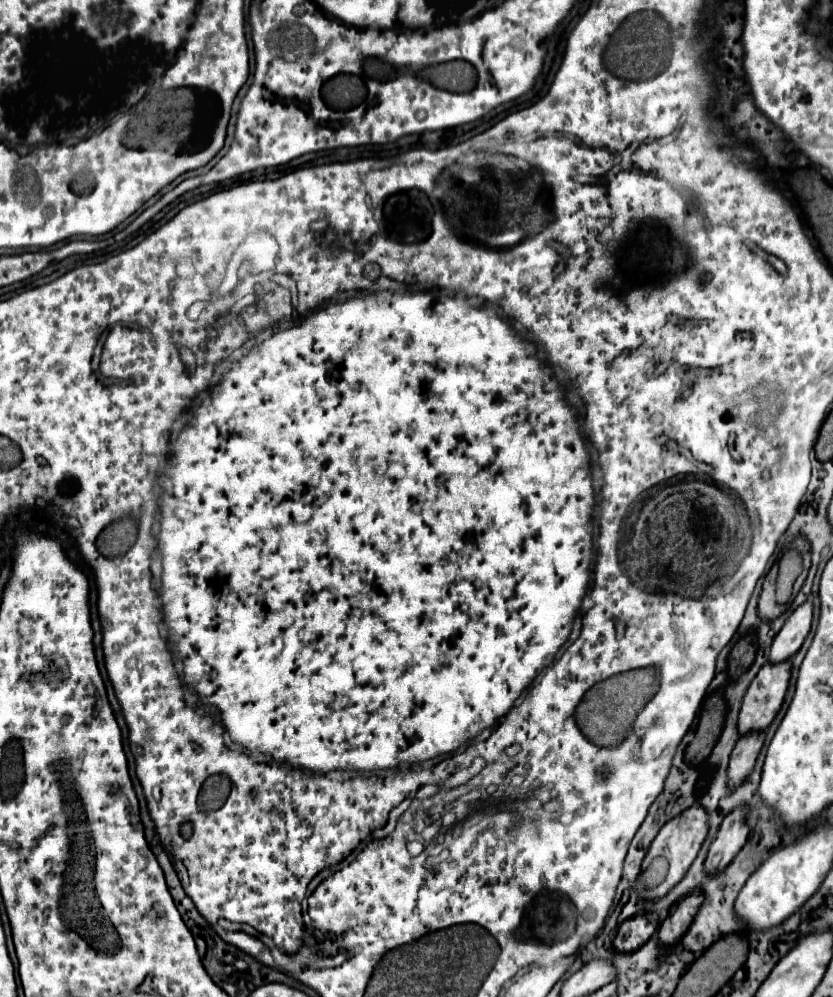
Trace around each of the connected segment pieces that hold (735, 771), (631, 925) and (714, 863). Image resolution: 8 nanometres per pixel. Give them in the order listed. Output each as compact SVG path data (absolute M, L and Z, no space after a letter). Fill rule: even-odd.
M764 732L740 736L728 764L728 790L736 790L752 772L762 744L764 744Z
M644 914L630 920L624 920L618 926L618 934L614 938L614 952L634 952L638 950L656 930L658 916Z
M736 808L722 820L716 840L712 842L704 862L704 870L708 876L720 874L732 862L732 858L742 850L750 832L744 818L746 818L746 808Z

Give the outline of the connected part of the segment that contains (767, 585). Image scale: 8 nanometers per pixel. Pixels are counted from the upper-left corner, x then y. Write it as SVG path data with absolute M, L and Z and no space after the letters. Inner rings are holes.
M774 564L774 566L770 568L770 572L766 574L766 578L764 578L762 594L760 594L760 598L758 598L758 618L764 620L764 622L772 622L772 620L776 620L776 618L786 610L786 606L778 606L776 600L774 600L776 572L778 572L778 566Z

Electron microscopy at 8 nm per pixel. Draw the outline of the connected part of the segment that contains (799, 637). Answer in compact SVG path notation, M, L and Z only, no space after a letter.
M804 602L792 612L792 616L786 620L782 630L774 636L768 662L780 664L790 660L800 650L804 638L808 636L810 624L812 624L812 602Z

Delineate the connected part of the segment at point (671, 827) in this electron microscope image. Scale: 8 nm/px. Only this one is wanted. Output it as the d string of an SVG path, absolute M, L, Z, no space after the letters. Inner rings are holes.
M692 806L692 808L684 810L680 816L672 818L670 822L666 822L666 824L660 828L658 836L654 838L654 842L650 844L650 848L648 848L646 856L644 856L644 864L650 862L650 860L656 858L656 856L664 856L664 858L668 860L668 864L670 864L668 876L666 876L666 880L664 880L660 886L656 886L654 890L646 890L644 894L640 894L640 898L642 898L642 900L658 900L658 898L664 898L664 896L684 878L684 874L688 872L688 868L690 868L690 864L694 862L694 858L696 858L696 854L698 854L698 850L700 850L700 846L702 846L706 834L708 834L708 818L706 818L704 808L694 808L694 806Z

